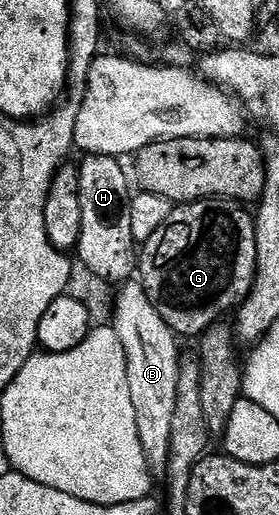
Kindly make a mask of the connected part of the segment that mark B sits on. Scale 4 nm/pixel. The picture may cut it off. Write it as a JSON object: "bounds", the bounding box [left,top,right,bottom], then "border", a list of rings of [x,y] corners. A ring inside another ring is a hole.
{"bounds":[113,279,180,475],"border":[[[128,279],[122,282],[118,289],[113,328],[125,351],[129,399],[133,399],[133,412],[137,414],[137,435],[141,439],[141,451],[145,451],[147,466],[152,474],[163,475],[166,474],[169,463],[173,411],[177,409],[180,342],[177,340],[177,334],[165,323],[165,319],[161,319],[157,307],[143,289],[142,281]]]}

